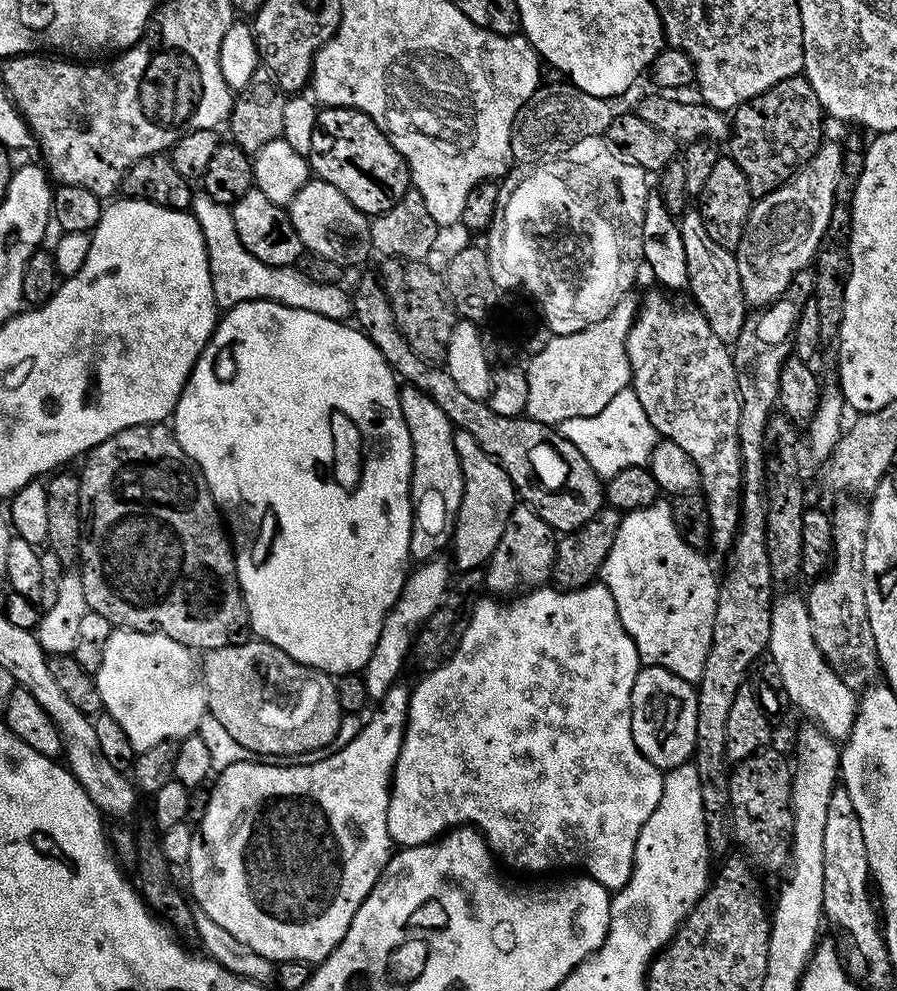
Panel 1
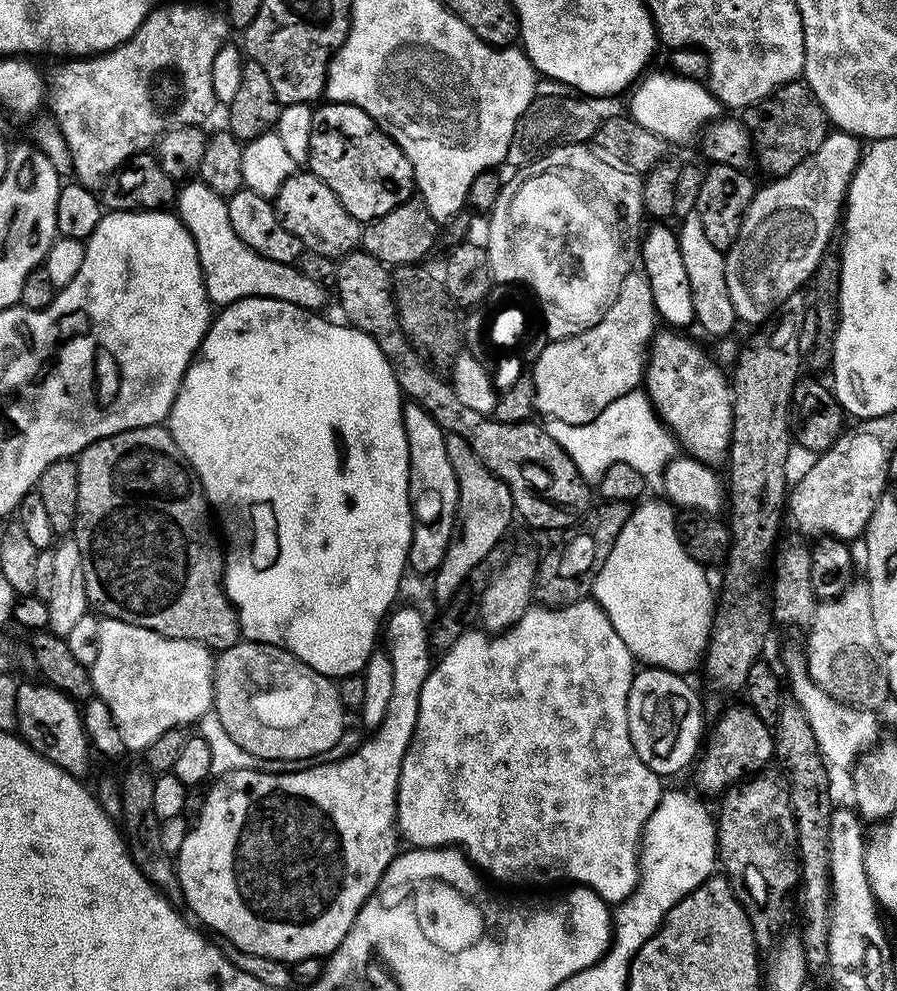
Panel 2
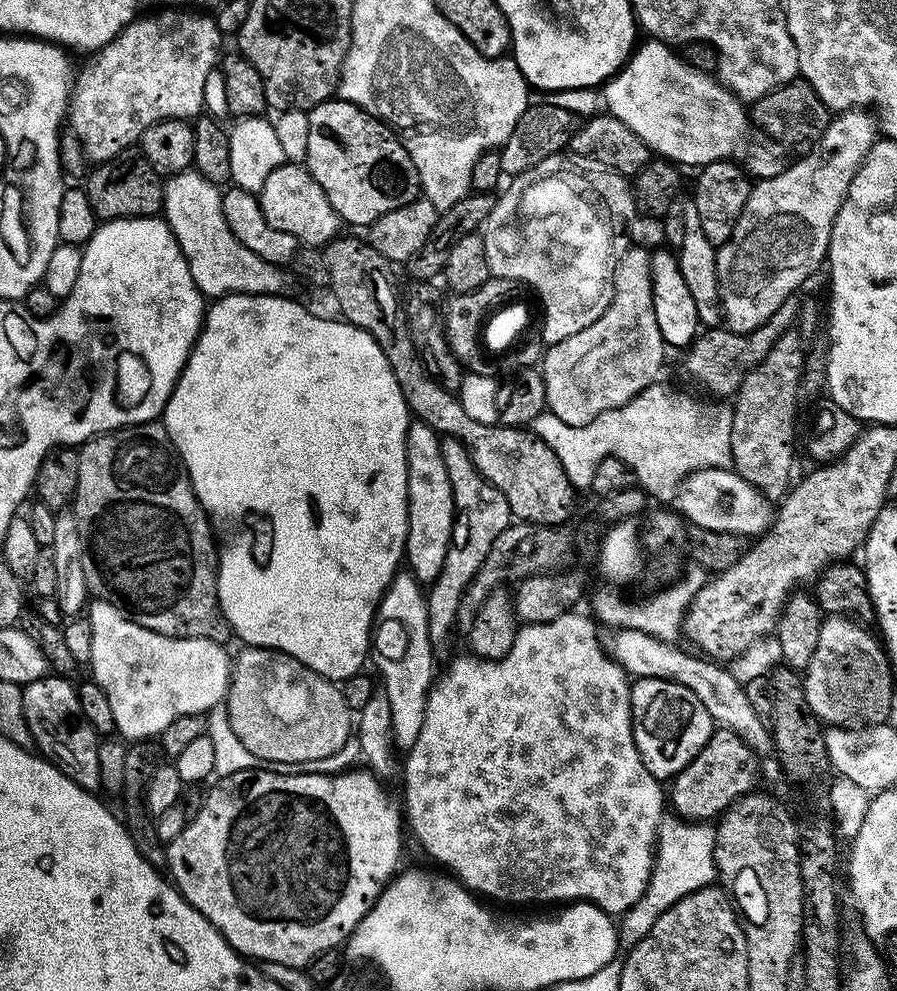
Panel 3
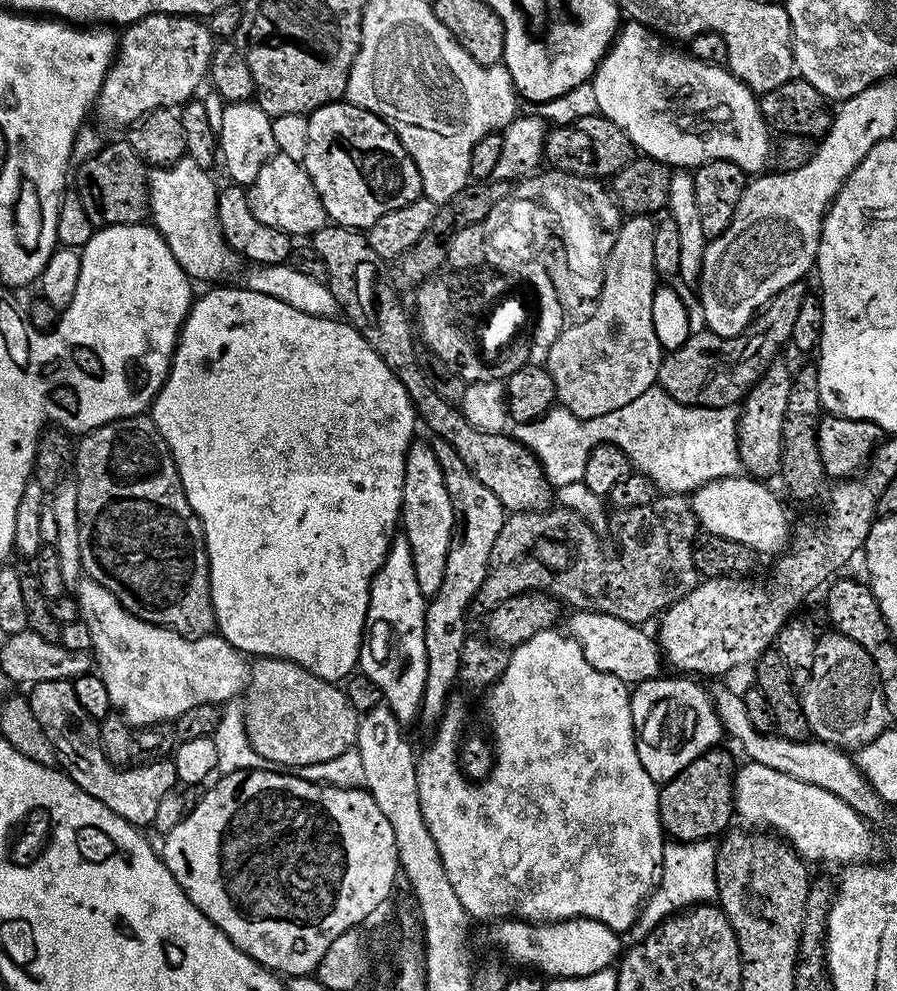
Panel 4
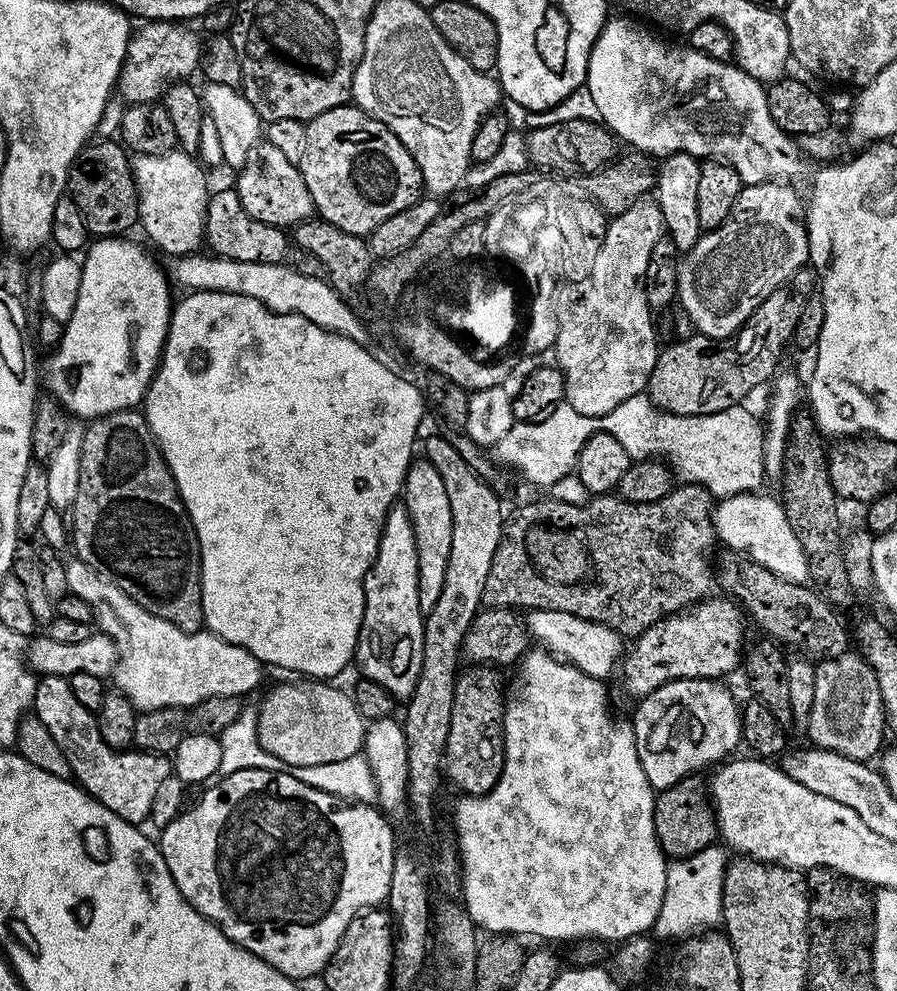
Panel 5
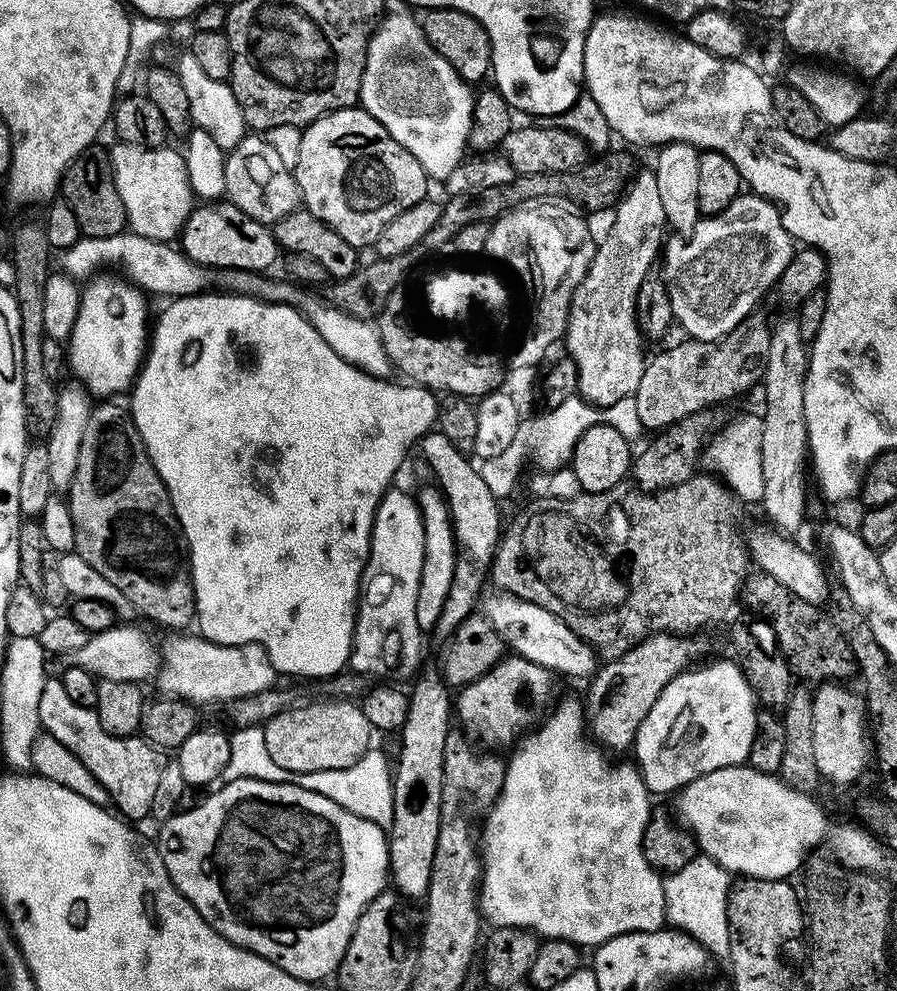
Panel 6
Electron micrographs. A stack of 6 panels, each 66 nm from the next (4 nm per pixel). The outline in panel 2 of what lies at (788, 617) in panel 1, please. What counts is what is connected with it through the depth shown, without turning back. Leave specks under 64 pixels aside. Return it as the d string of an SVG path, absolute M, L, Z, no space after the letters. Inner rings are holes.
M803 651L788 652L784 656L784 668L788 671L786 684L792 687L791 699L801 708L802 714L810 722L814 730L814 738L817 739L817 748L833 769L851 769L856 761L877 743L880 728L876 725L875 715L865 714L861 709L854 708L850 704L844 704L835 700L830 694L826 694L812 680L808 672L808 662Z

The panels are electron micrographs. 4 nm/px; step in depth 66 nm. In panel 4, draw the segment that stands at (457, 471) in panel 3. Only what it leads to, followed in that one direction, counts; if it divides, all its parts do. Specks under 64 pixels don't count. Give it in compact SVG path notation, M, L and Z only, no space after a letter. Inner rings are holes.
M432 436L430 440L434 450L434 458L438 458L438 466L442 466L442 479L446 482L446 490L450 493L450 502L454 506L454 522L456 530L450 542L450 554L446 554L446 578L442 578L442 586L438 586L438 594L434 594L424 609L424 637L426 638L426 690L422 690L422 706L418 724L427 730L435 729L444 717L449 706L452 687L457 687L460 679L460 663L462 662L462 646L470 635L468 629L468 607L476 604L476 595L488 573L490 550L494 550L494 542L498 539L498 530L502 530L506 519L506 509L494 495L494 490L482 486L478 478L462 462L458 450L450 446L440 436Z

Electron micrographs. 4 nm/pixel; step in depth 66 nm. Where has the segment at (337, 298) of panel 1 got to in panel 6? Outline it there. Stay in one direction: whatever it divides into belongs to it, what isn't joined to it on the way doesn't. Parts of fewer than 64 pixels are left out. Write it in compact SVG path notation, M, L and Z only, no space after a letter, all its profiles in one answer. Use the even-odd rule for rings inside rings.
M123 142L113 145L110 148L112 173L118 198L122 198L122 206L126 206L128 228L142 238L175 241L194 207L185 157L169 146L145 148L142 144Z

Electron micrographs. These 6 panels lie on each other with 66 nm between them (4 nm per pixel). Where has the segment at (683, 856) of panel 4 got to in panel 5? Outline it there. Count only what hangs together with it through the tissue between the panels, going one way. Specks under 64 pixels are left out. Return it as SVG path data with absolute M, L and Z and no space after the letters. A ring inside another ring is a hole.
M713 846L697 856L685 860L672 860L666 874L666 894L662 898L662 910L656 920L655 931L664 936L687 938L701 930L712 930L721 923L722 894L724 893L725 849Z

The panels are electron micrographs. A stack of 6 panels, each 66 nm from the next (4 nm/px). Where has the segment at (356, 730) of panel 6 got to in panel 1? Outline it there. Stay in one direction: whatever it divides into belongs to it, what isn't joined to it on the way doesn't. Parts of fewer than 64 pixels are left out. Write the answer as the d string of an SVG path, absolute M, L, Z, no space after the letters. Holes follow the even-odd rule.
M259 638L227 644L225 648L210 648L203 656L202 675L208 695L208 712L211 719L222 722L223 728L238 741L240 748L246 747L260 758L302 754L303 751L331 745L334 734L338 734L342 713L338 706L336 682L329 673L299 664L282 650Z

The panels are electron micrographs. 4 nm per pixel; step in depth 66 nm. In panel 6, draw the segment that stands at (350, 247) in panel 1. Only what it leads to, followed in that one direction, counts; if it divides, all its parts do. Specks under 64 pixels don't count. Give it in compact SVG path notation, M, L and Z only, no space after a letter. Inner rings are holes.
M244 135L242 142L225 155L224 162L227 199L242 214L250 214L250 218L271 226L301 207L300 187L293 169L279 160L278 153L264 141L263 135Z

